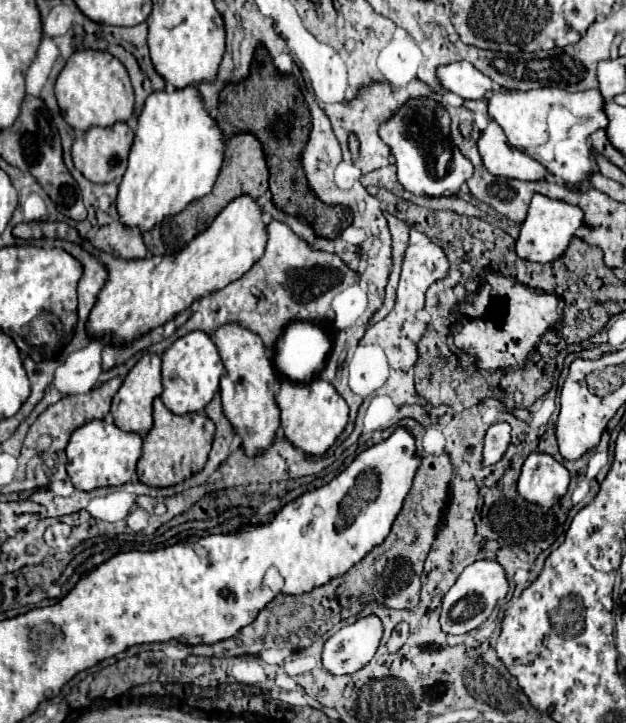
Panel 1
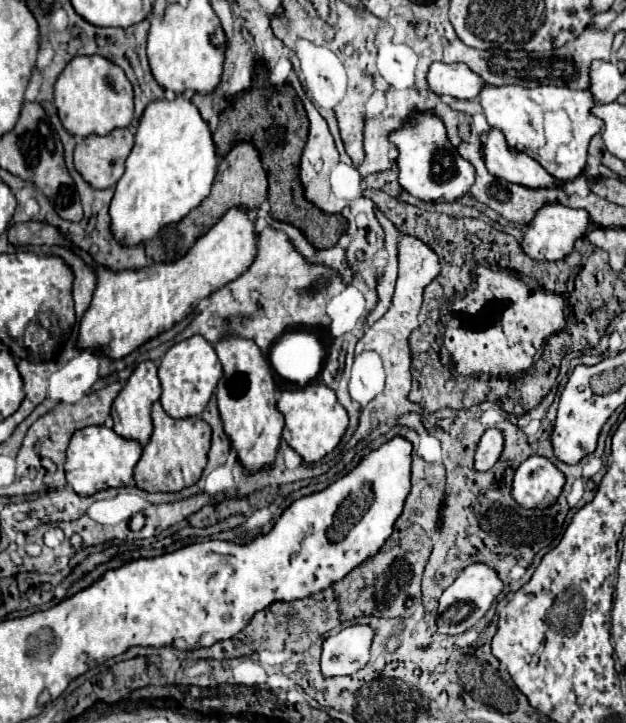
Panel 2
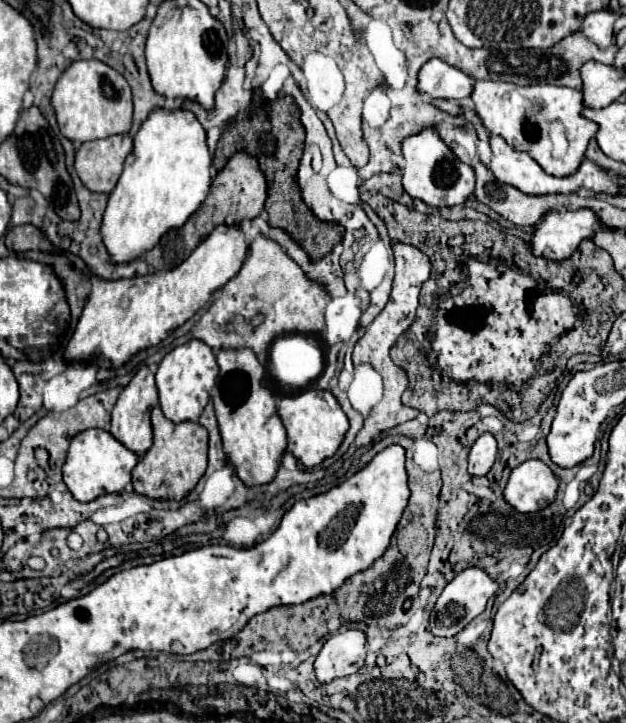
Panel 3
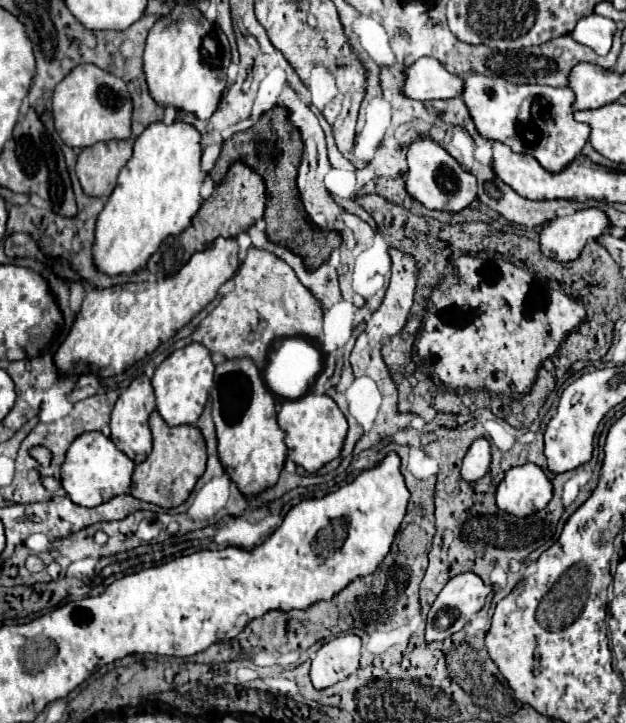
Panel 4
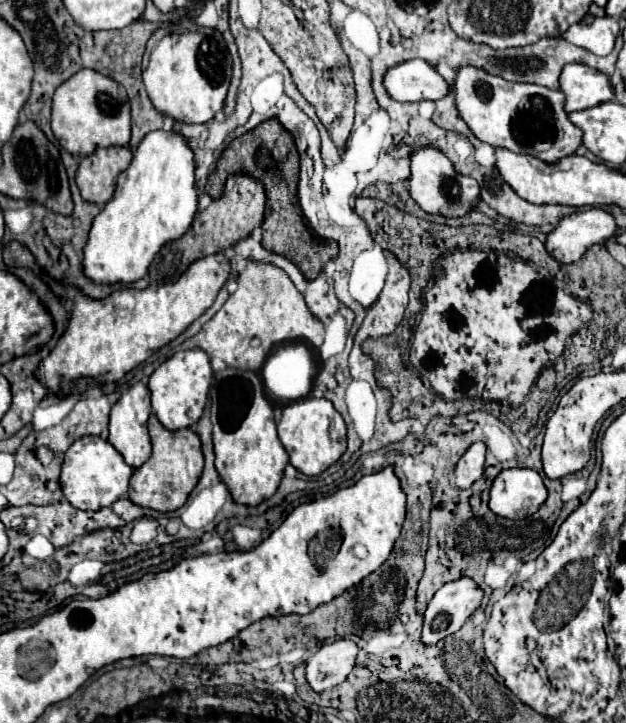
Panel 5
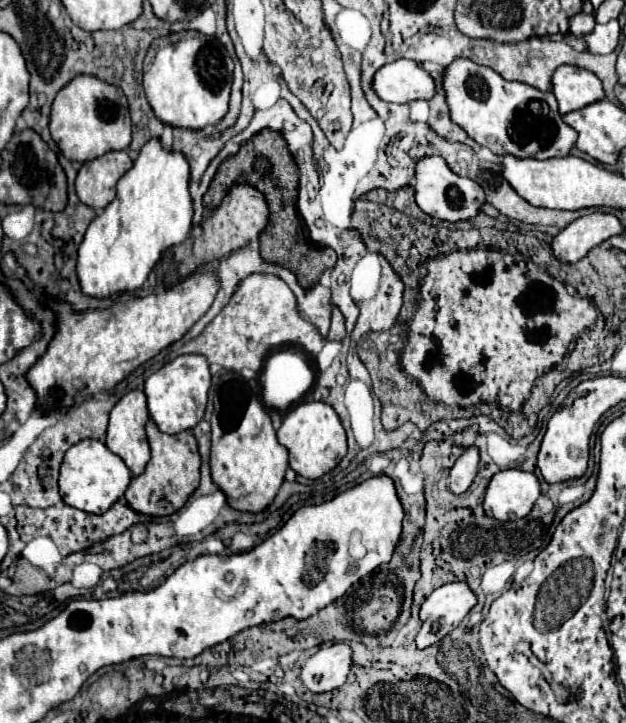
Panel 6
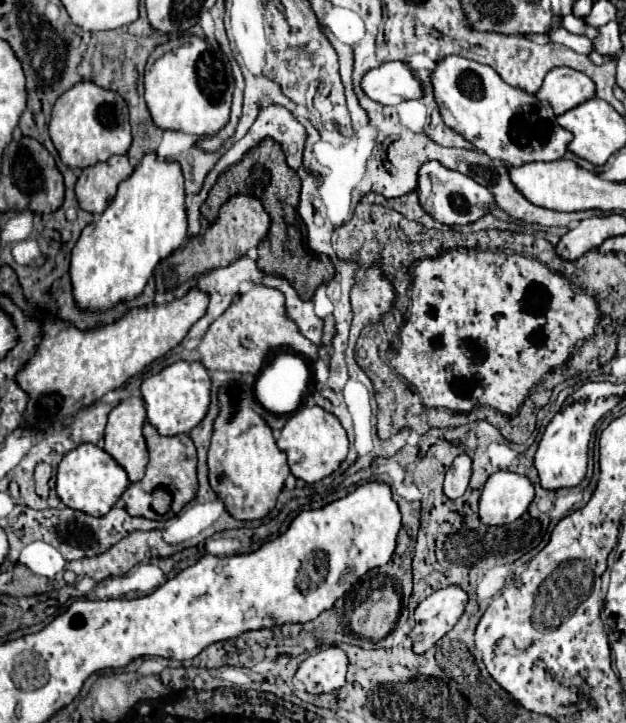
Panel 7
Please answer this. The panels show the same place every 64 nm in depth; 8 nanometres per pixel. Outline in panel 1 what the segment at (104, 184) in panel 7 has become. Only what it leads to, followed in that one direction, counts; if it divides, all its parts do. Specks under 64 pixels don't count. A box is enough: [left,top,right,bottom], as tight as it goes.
[72,122,134,184]

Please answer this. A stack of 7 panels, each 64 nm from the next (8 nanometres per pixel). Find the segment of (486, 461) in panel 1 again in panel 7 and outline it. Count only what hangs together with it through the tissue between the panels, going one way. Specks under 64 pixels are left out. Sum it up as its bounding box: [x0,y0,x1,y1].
[444,454,472,500]

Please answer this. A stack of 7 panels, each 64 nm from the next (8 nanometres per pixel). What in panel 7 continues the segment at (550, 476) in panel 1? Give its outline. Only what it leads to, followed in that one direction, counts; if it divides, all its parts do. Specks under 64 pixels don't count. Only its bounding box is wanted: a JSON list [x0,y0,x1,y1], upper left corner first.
[478,472,534,526]

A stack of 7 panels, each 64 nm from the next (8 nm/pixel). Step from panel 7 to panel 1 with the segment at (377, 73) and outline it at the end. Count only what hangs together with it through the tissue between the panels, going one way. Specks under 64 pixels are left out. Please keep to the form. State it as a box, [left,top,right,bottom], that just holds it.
[436,62,492,100]

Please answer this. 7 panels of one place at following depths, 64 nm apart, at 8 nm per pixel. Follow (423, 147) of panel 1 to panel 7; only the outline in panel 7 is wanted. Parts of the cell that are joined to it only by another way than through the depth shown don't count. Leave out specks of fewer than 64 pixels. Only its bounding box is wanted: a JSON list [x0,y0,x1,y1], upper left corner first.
[418,162,494,226]

